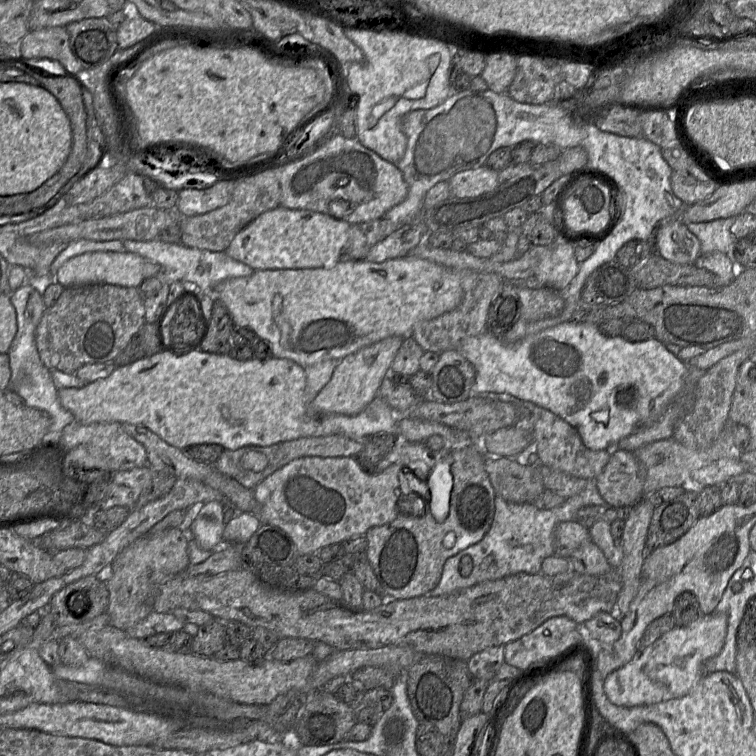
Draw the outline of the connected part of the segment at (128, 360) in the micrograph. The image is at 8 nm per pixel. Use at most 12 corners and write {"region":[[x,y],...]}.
{"region":[[146,322],[114,358],[115,367],[162,351],[159,331]]}

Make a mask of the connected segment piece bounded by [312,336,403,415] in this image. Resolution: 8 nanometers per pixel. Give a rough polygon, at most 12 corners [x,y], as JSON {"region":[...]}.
{"region":[[403,338],[338,361],[312,400],[325,414],[355,415],[377,396]]}

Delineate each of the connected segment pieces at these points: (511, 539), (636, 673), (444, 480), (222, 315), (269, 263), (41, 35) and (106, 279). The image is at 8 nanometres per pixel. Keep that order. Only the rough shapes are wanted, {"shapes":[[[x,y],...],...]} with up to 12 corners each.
{"shapes":[[[594,481],[552,509],[495,497],[490,530],[448,558],[426,596],[542,573],[555,529],[588,506]],[[726,613],[674,627],[607,675],[617,706],[686,695],[721,652]],[[437,463],[426,482],[426,507],[438,522],[449,512],[453,475]],[[215,299],[199,349],[229,354],[234,321]],[[280,205],[225,252],[253,270],[331,267],[350,227]],[[66,27],[29,31],[19,43],[27,59],[57,60],[71,73],[83,69]],[[86,252],[57,271],[64,287],[137,288],[145,259],[132,252]]]}

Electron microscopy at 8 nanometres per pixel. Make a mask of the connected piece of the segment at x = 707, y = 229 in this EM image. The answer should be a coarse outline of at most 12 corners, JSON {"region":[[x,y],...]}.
{"region":[[735,217],[686,226],[702,254],[720,252],[736,263]]}

